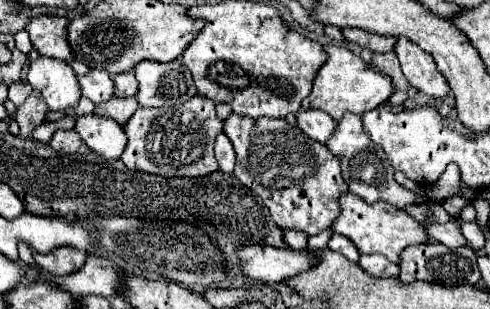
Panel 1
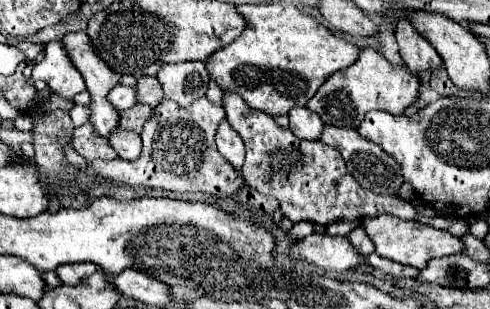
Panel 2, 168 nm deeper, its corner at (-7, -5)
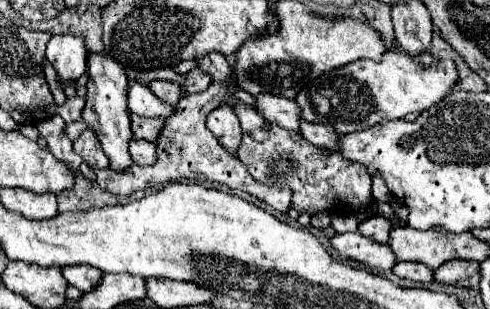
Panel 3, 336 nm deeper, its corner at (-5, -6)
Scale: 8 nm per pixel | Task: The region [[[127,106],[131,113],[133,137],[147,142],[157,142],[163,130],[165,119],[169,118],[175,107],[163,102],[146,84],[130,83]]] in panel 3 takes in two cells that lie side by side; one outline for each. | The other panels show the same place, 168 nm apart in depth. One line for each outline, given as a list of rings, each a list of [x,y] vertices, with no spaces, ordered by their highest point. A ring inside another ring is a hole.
[[[130,83],[127,95],[127,106],[130,113],[145,118],[169,118],[175,107],[163,102],[146,84]]]
[[[131,113],[130,118],[133,137],[153,143],[158,141],[159,135],[165,124],[165,119],[145,118],[133,113]]]

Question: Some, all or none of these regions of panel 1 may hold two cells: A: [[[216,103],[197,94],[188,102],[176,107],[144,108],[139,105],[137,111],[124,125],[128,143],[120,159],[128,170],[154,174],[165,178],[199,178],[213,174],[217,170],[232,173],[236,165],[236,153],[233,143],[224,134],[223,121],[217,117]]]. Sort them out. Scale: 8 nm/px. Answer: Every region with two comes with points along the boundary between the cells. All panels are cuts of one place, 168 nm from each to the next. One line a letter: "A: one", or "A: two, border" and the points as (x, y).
A: two, border (222, 131), (215, 137), (213, 144), (213, 154), (220, 168)

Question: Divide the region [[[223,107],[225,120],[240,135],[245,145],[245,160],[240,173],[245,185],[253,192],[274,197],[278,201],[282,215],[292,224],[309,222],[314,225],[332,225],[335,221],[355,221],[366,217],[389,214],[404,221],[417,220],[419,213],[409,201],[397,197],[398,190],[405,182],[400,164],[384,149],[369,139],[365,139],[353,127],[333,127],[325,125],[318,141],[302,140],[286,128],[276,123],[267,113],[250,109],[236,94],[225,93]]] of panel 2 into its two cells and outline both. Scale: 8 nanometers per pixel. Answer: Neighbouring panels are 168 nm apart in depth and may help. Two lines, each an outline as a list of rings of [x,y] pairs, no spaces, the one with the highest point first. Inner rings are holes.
[[[225,93],[225,120],[240,135],[245,145],[245,160],[240,173],[245,185],[253,192],[274,197],[282,215],[292,224],[309,222],[332,225],[335,221],[355,221],[366,217],[389,214],[404,221],[417,220],[419,213],[409,201],[393,195],[377,195],[359,187],[337,149],[323,141],[302,140],[276,123],[267,113],[250,109],[236,94]]]
[[[325,125],[321,134],[320,141],[327,143],[333,149],[337,149],[343,157],[346,168],[354,180],[358,182],[359,187],[373,191],[377,195],[398,195],[398,190],[405,182],[401,173],[400,164],[389,156],[384,149],[369,139],[365,139],[353,127],[333,127],[333,125]]]

